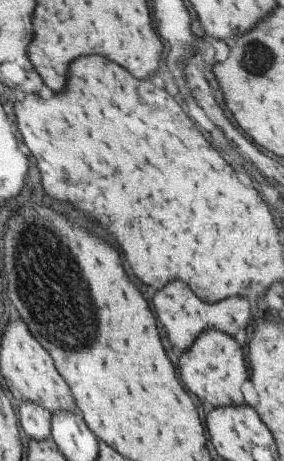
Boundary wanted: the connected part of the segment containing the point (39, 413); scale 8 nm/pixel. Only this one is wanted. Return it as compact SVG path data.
M28 399L20 400L19 423L31 440L47 440L51 437L52 413Z

